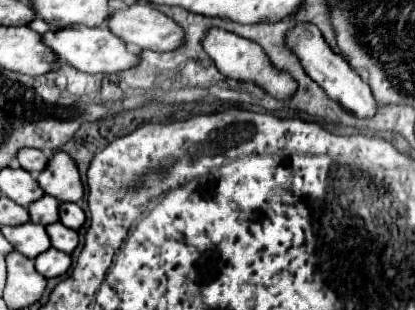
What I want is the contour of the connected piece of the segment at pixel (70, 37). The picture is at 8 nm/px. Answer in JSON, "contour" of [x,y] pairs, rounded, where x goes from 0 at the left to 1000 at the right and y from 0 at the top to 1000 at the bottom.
{"contour":[[[243,77],[243,90],[210,90],[210,84],[166,84],[166,90],[142,90],[142,97],[118,97],[99,116],[104,142],[113,155],[128,161],[128,174],[161,200],[166,213],[210,232],[210,239],[272,239],[272,232],[292,232],[301,219],[316,219],[320,206],[330,206],[330,174],[311,168],[301,155],[301,142],[272,116],[263,103],[263,90],[253,77]]]}

